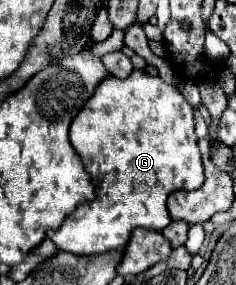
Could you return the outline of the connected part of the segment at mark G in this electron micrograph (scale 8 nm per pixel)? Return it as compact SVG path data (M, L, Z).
M135 69L123 81L117 77L107 77L99 83L95 95L79 111L69 129L69 139L83 159L85 171L93 179L97 201L81 203L71 215L65 217L59 229L47 231L47 237L55 243L55 247L75 255L97 255L125 247L131 231L137 227L155 231L165 229L171 223L171 217L167 215L167 197L173 191L193 191L203 185L203 163L193 125L193 107L173 85L163 83L161 77L151 77L145 71Z

